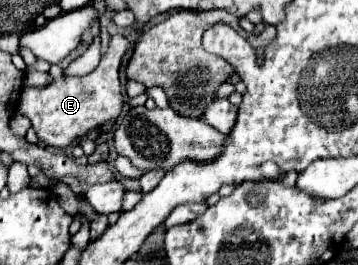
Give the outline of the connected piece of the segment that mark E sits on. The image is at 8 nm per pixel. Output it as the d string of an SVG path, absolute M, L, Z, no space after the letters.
M116 34L110 36L110 44L106 54L102 56L100 64L94 72L86 76L66 76L52 80L48 86L26 86L22 90L22 116L32 122L38 138L50 146L64 150L72 146L76 140L88 136L92 130L116 120L122 112L122 88L118 80L122 56L130 48L130 42Z

